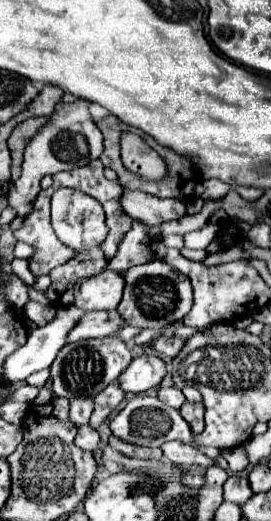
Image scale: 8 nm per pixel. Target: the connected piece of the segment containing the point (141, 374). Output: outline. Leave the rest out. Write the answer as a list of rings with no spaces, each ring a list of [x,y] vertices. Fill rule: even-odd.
[[[144,354],[132,360],[132,364],[120,374],[118,384],[126,394],[140,394],[160,386],[164,376],[166,364],[154,354]]]

